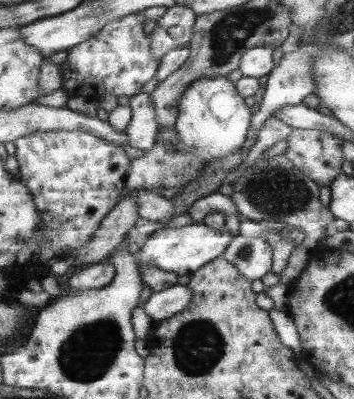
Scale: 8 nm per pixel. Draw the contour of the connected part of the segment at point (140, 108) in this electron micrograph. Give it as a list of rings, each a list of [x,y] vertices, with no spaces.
[[[140,93],[130,100],[133,119],[126,129],[130,135],[130,145],[144,150],[156,146],[157,133],[160,131],[157,110],[155,109],[152,93]]]

